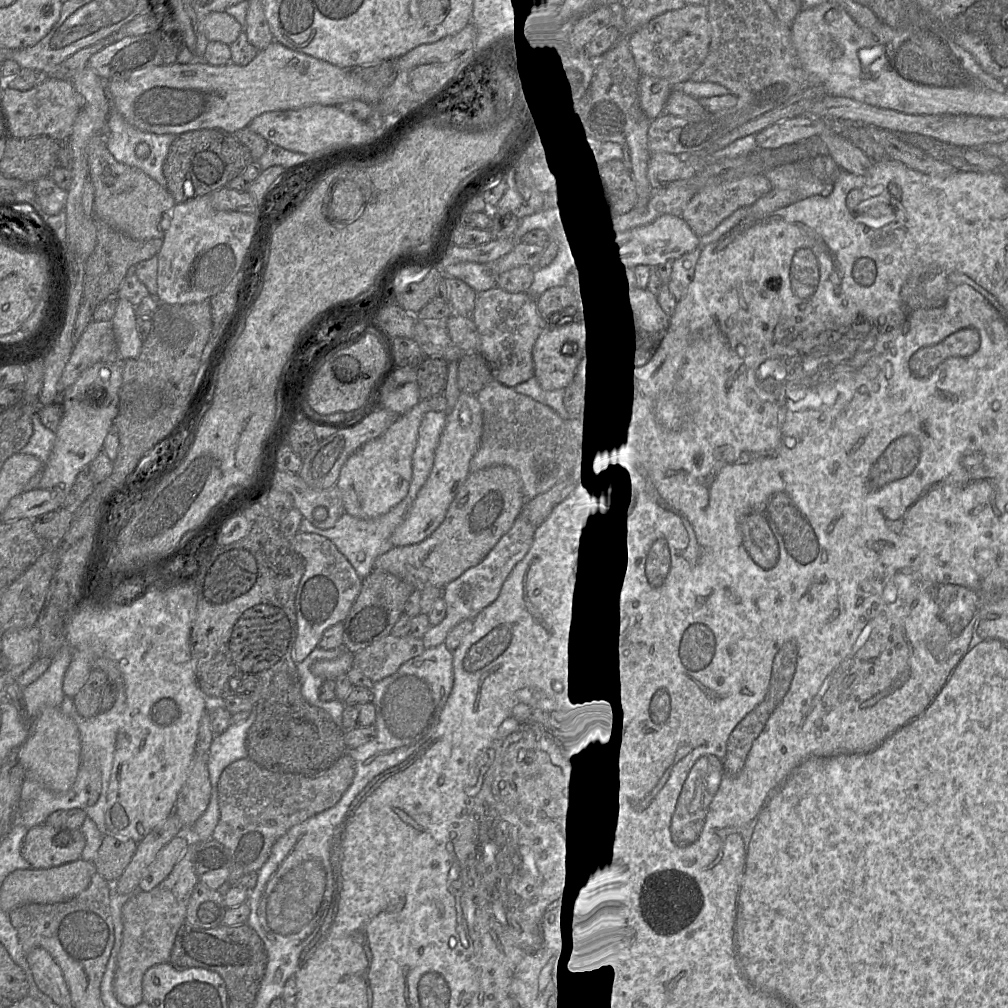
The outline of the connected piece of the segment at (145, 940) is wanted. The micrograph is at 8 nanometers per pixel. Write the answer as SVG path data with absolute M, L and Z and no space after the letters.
M193 841L187 847L171 873L149 892L138 892L122 907L123 935L113 979L113 990L119 1003L134 1007L143 1001L142 981L146 971L154 965L169 963L171 950L181 925L186 921L187 905L198 883L193 864Z

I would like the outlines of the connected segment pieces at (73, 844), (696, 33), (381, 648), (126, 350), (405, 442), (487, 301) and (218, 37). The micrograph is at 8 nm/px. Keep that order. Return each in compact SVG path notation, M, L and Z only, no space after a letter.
M40 824L28 829L21 855L34 869L58 867L81 858L86 839L80 828Z
M706 5L665 12L627 37L634 63L642 75L667 80L674 87L690 80L709 52L711 29Z
M389 634L354 653L353 667L375 683L392 675L403 663L424 651L421 638Z
M117 298L116 311L111 322L120 362L138 357L143 341L137 329L135 306L125 298Z
M429 399L421 400L380 437L367 442L347 459L336 482L347 514L360 519L375 519L388 513L406 497L412 480L412 458L419 427L429 411Z
M495 286L477 293L471 317L480 337L478 353L486 360L494 380L514 388L534 376L532 350L537 338L546 326L545 320L538 311L536 297L532 297L528 293L510 293Z
M226 11L211 12L200 22L200 31L208 41L230 45L243 31L241 24Z

